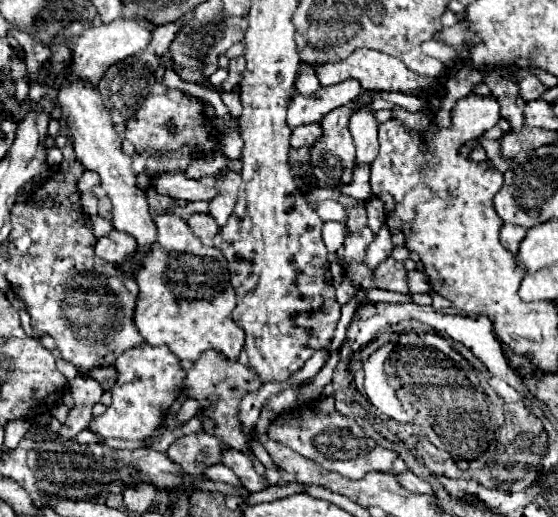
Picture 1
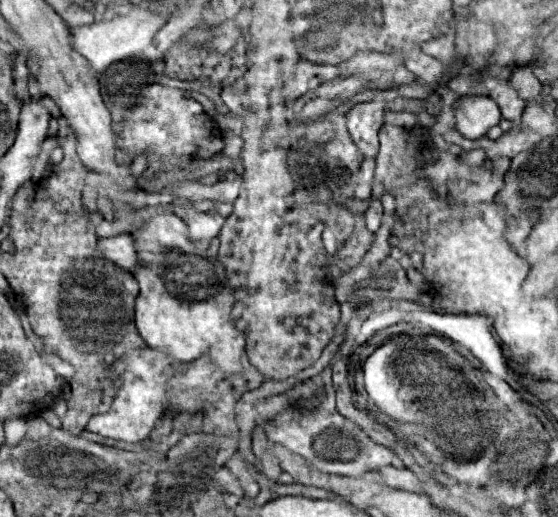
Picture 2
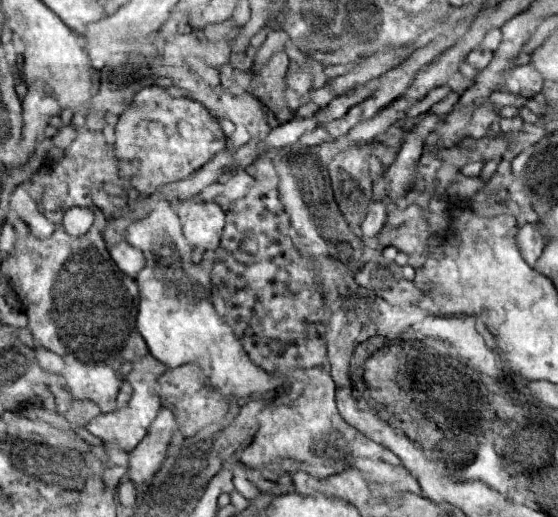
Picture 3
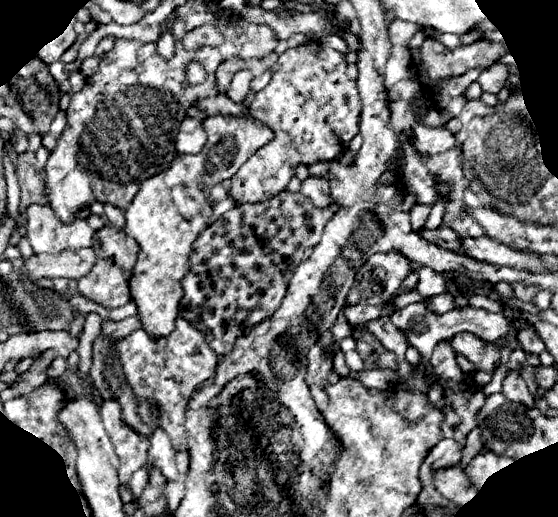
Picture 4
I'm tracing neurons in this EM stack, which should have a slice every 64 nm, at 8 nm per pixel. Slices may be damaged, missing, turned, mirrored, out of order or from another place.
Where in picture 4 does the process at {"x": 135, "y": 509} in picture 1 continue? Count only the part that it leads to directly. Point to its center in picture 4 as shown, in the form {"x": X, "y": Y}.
{"x": 75, "y": 265}

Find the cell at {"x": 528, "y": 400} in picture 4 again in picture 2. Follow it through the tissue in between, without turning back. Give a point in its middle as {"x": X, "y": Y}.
{"x": 534, "y": 118}

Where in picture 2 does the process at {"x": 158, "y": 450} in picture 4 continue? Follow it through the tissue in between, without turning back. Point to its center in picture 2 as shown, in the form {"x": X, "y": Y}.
{"x": 405, "y": 479}

